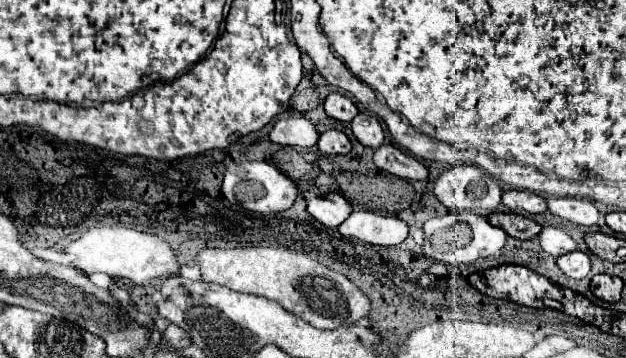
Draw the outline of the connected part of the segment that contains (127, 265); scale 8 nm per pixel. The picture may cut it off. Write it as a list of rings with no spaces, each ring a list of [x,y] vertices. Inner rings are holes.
[[[100,227],[90,229],[76,241],[64,247],[64,253],[72,259],[72,265],[84,275],[106,273],[112,279],[128,279],[136,285],[146,283],[156,277],[174,275],[180,271],[180,261],[170,251],[170,247],[156,235],[142,233],[128,227]]]

